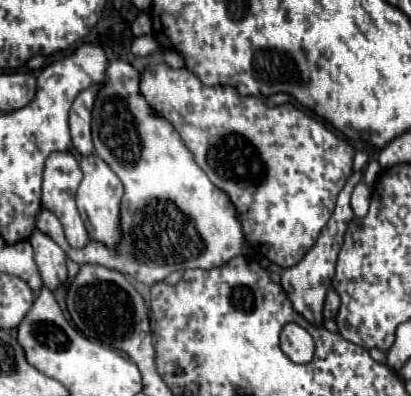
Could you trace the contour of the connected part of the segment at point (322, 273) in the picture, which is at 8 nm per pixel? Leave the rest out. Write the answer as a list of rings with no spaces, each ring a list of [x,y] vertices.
[[[357,171],[349,177],[347,185],[341,189],[339,197],[337,197],[337,205],[335,205],[335,211],[331,215],[331,219],[327,221],[327,225],[321,229],[321,235],[319,239],[315,241],[315,245],[307,251],[307,255],[291,269],[285,269],[281,273],[281,285],[287,293],[287,297],[291,299],[293,307],[297,313],[301,313],[309,323],[315,321],[315,325],[323,325],[323,301],[325,301],[325,295],[331,287],[331,279],[335,275],[335,265],[337,265],[337,255],[341,251],[341,245],[343,245],[343,235],[347,231],[347,225],[349,221],[355,217],[353,215],[353,209],[349,205],[349,197],[351,197],[351,191],[353,187],[361,181],[363,173]]]

